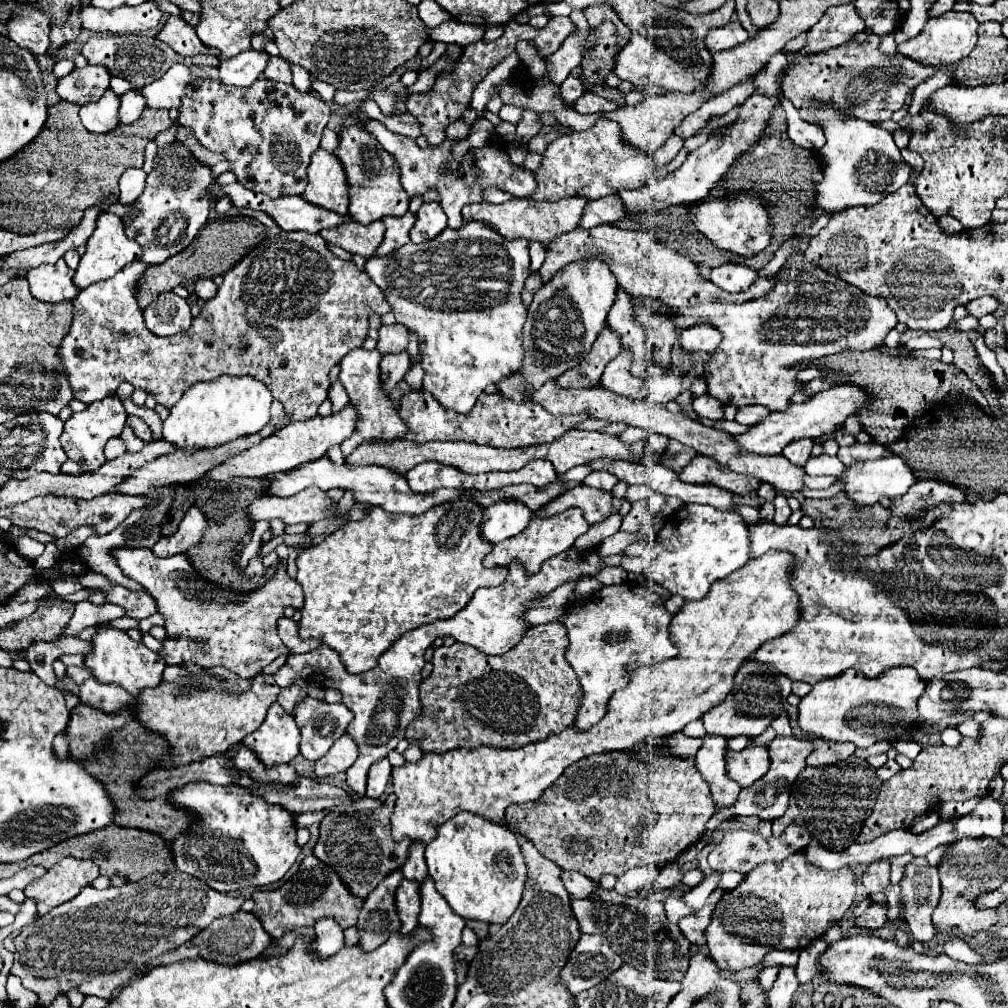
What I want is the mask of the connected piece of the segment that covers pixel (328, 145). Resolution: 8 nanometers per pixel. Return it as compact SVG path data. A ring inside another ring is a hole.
M325 129L325 133L323 133L323 139L321 139L321 149L325 149L325 151L333 153L333 151L337 149L337 143L339 143L339 139L337 139L337 133L335 133L335 131L329 131L329 129Z

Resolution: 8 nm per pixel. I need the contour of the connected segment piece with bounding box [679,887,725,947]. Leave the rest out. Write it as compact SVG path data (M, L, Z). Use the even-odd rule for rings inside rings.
M721 887L715 889L701 911L691 913L691 915L687 915L687 917L683 917L679 921L679 929L689 939L691 945L695 945L695 947L703 947L705 945L705 929L707 929L707 925L711 921L711 913L713 913L715 905L719 903L719 899L723 897L723 893L725 893L725 889L721 889Z

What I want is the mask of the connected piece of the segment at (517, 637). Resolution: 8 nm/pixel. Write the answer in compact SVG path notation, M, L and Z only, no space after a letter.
M577 549L565 551L563 555L549 559L539 573L531 575L531 579L527 579L527 575L523 575L523 571L519 571L519 567L515 567L513 563L501 585L475 591L473 599L467 603L467 607L463 607L463 611L465 609L481 611L481 651L489 655L503 655L509 649L513 649L529 629L529 625L525 623L525 613L529 611L527 605L533 599L547 597L555 587L559 587L565 581L581 579L585 575L595 575L601 567L603 567L603 559L595 551L577 551Z

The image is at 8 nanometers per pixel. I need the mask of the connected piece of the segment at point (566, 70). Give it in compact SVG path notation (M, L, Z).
M575 11L575 15L571 15L571 21L575 23L577 27L577 35L573 35L571 39L567 39L567 43L563 43L563 47L559 51L555 51L553 55L549 55L545 59L545 65L547 65L547 71L549 71L549 79L551 83L557 83L561 85L569 73L581 65L581 59L583 59L583 43L589 35L589 23L583 15L583 11Z

